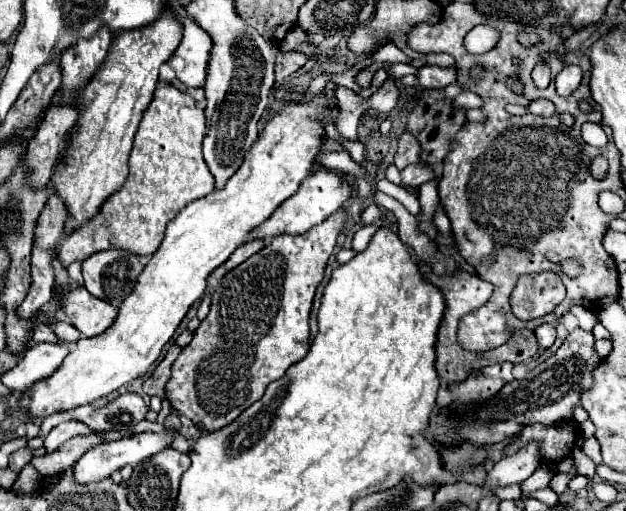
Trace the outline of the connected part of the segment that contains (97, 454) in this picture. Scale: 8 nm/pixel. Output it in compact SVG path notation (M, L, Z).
M166 428L164 432L140 432L140 434L130 434L130 436L124 436L120 440L112 440L112 442L106 442L106 444L100 444L96 446L94 450L88 450L76 464L74 464L74 478L78 482L100 482L102 478L108 478L114 470L120 470L124 466L136 466L138 462L162 452L162 448L168 448L172 444L176 436L176 430L170 430Z

